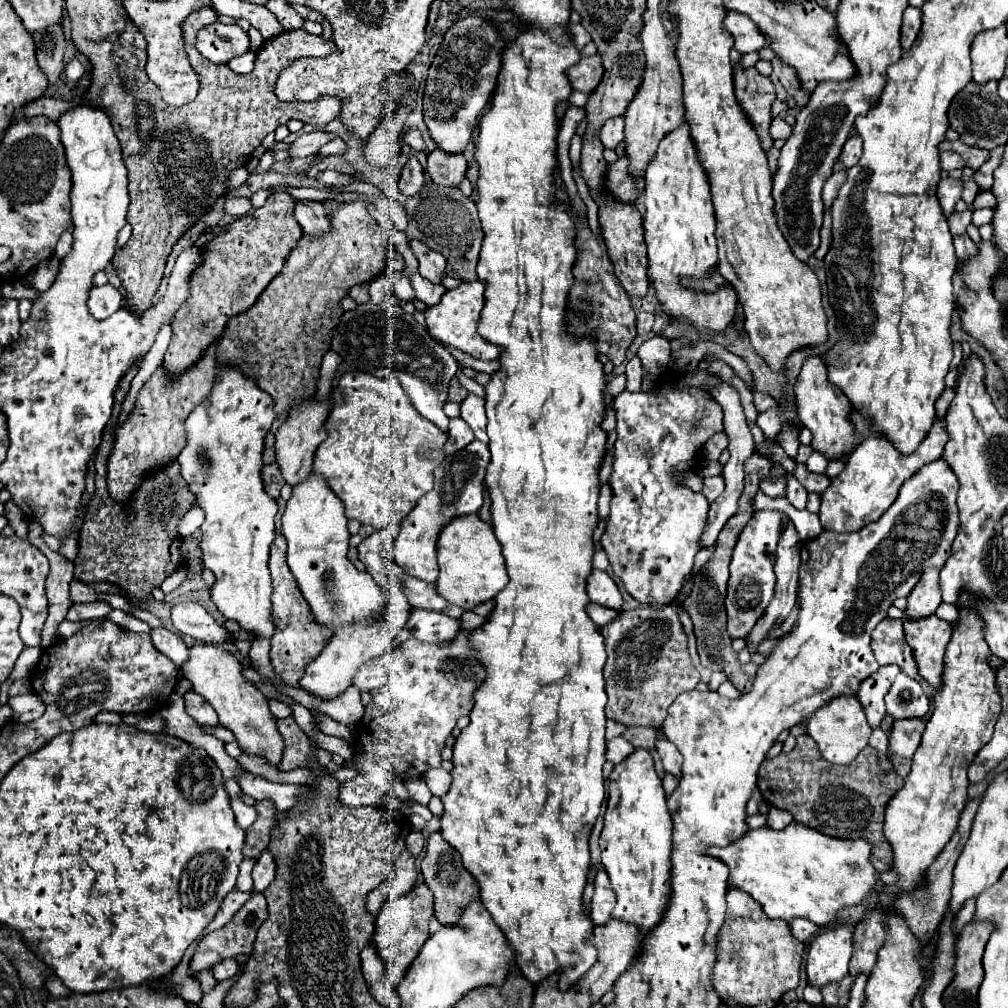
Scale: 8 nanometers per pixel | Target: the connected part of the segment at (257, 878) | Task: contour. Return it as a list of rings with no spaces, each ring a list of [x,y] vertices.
[[[263,853],[253,869],[253,881],[255,881],[255,889],[257,891],[265,891],[269,887],[269,883],[275,877],[275,861],[269,853]]]

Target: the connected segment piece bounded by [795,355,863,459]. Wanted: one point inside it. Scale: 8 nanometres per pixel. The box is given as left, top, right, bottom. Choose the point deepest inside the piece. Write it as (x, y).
(822, 408)

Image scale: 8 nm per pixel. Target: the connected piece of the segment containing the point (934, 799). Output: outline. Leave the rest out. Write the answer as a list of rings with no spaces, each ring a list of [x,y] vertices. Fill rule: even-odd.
[[[963,591],[959,597],[959,619],[953,623],[953,637],[947,645],[947,653],[945,653],[945,673],[943,673],[943,683],[945,687],[941,689],[941,693],[937,693],[935,701],[933,701],[933,711],[927,719],[927,729],[923,733],[923,741],[919,745],[919,749],[913,755],[913,765],[911,765],[911,773],[905,779],[903,789],[889,801],[887,809],[885,809],[885,837],[893,847],[893,871],[897,871],[901,875],[901,881],[897,885],[887,885],[883,895],[881,895],[881,903],[891,903],[893,895],[897,895],[897,891],[909,891],[913,889],[917,883],[921,883],[927,867],[933,863],[933,859],[941,853],[941,849],[947,845],[947,841],[951,839],[953,831],[957,829],[957,821],[959,815],[965,807],[967,801],[967,767],[971,765],[973,757],[977,755],[977,751],[989,743],[991,735],[993,735],[993,727],[995,721],[1001,713],[1001,695],[997,691],[997,675],[995,669],[989,665],[989,657],[993,655],[985,643],[985,623],[981,623],[981,615],[977,615],[977,611],[973,609],[977,597],[969,591]]]

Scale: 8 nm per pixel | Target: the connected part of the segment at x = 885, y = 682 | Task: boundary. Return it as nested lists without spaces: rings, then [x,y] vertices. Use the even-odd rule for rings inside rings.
[[[885,665],[885,667],[879,667],[871,677],[867,677],[861,683],[857,697],[865,709],[865,715],[871,727],[879,727],[881,717],[886,714],[885,695],[899,673],[901,669],[897,665]]]

